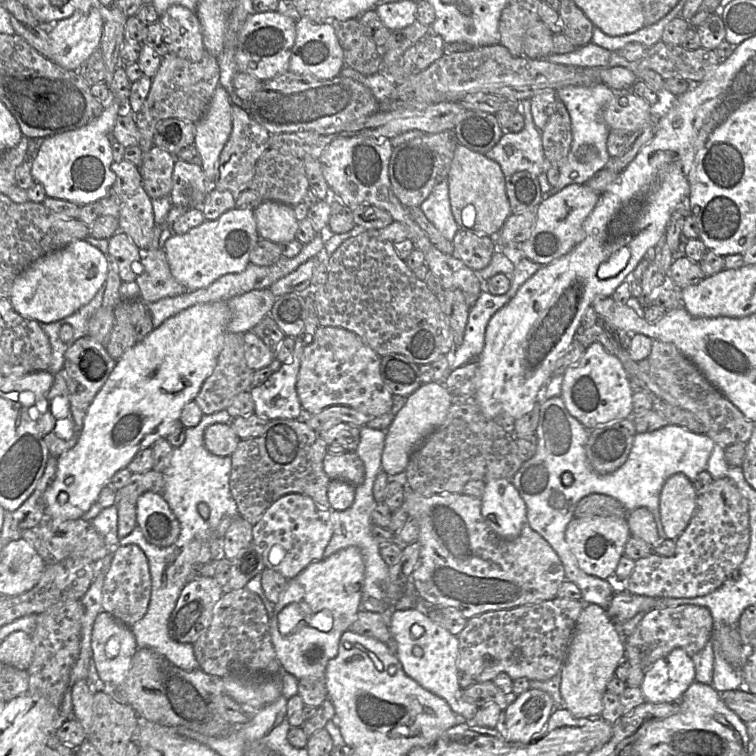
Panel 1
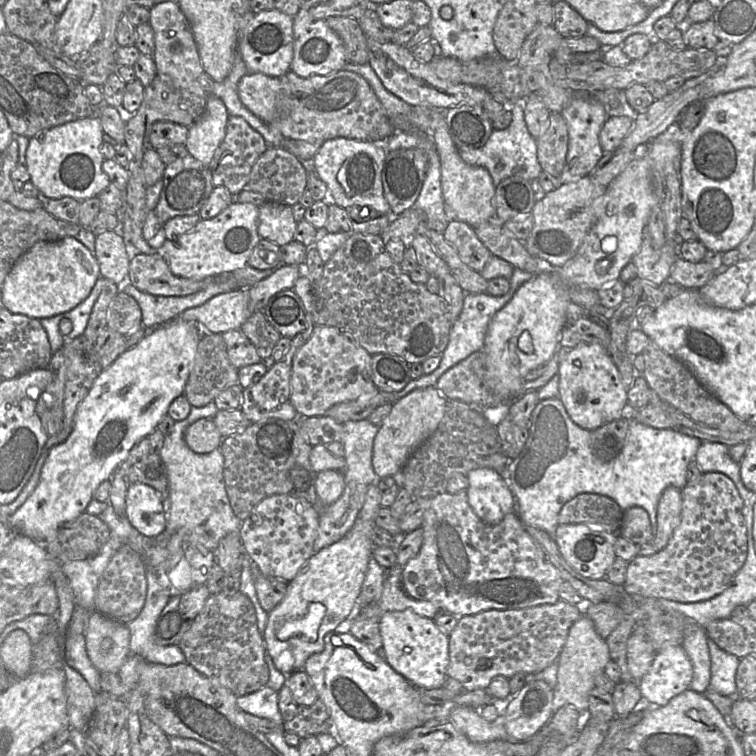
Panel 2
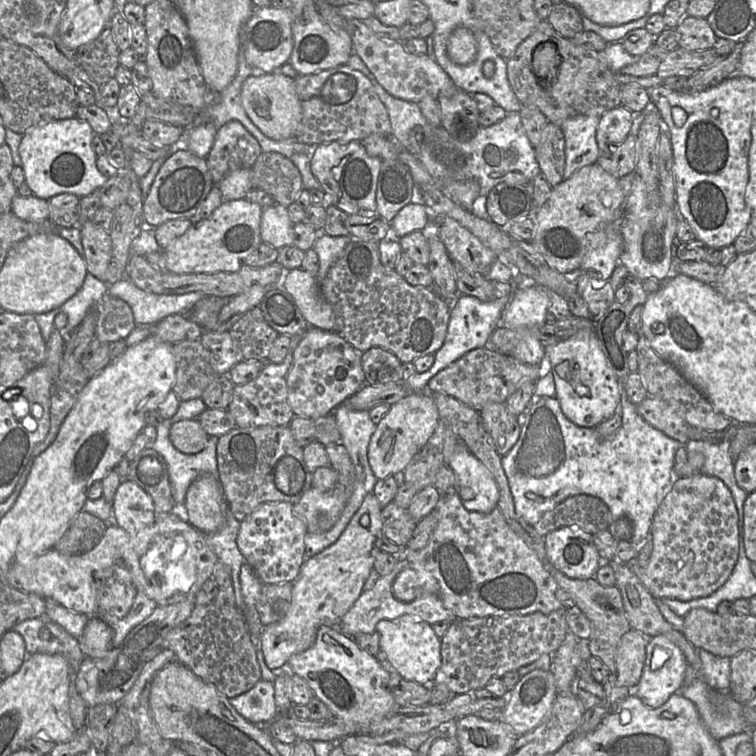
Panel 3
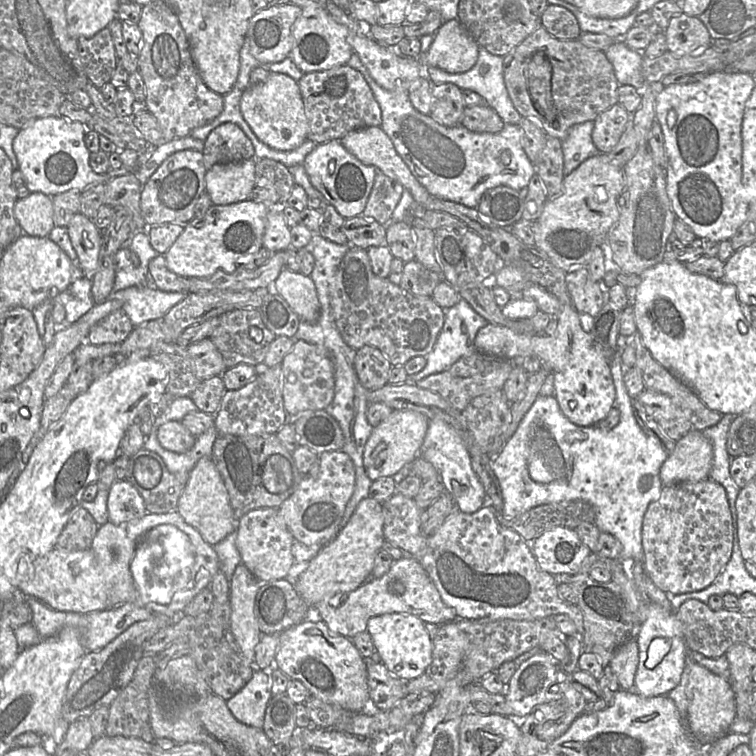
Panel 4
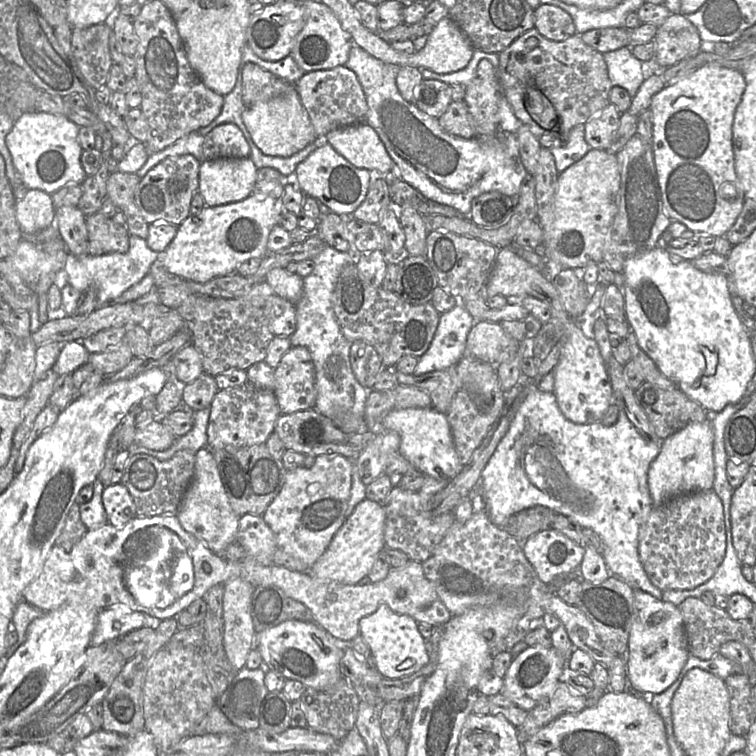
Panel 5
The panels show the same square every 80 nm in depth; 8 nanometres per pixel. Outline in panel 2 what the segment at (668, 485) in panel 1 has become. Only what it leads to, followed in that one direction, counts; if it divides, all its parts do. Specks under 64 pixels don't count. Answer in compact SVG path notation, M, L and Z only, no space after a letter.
M675 486L667 487L659 500L657 508L657 529L652 544L658 549L663 549L674 531L681 523L682 491Z

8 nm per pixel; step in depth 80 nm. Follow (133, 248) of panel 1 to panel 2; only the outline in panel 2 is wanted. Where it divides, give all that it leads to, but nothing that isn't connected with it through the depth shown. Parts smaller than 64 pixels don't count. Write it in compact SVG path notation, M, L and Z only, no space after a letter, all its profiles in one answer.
M115 231L97 235L94 255L99 263L101 277L116 284L128 279L130 259L121 235Z

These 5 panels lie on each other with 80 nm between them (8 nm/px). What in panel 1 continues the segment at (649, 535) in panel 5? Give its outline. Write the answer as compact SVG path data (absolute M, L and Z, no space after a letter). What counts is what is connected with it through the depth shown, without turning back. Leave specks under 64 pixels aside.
M731 478L714 479L707 490L698 494L696 509L687 528L676 539L673 556L651 554L635 561L635 567L626 581L626 591L652 598L695 598L707 595L718 589L731 578L744 561L750 543L748 502L741 495Z

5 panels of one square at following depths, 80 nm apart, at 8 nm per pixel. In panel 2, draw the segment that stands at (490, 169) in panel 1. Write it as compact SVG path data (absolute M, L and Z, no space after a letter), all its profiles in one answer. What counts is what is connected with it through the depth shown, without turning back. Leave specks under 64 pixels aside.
M434 110L429 131L420 131L430 136L440 158L441 188L444 202L449 208L451 219L464 222L471 227L494 221L493 197L496 185L488 170L481 166L469 165L463 161L447 128L444 112Z

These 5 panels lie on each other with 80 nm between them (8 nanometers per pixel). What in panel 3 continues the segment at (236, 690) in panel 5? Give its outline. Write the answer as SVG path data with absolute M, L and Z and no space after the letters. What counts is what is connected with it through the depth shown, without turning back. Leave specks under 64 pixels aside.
M261 679L253 688L236 697L229 698L230 704L246 720L253 724L268 723L278 716L273 683Z

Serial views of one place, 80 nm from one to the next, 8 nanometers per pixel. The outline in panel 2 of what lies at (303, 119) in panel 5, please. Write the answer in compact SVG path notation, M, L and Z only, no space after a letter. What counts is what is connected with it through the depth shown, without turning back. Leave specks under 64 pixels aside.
M247 73L238 83L243 105L265 123L270 123L282 109L283 83L278 77Z

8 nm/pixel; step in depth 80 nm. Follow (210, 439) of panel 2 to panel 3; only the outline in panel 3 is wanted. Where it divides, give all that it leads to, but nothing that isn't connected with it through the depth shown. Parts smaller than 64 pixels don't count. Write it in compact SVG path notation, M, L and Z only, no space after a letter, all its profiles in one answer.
M197 419L175 422L169 431L169 439L174 447L184 454L195 454L202 451L209 435Z

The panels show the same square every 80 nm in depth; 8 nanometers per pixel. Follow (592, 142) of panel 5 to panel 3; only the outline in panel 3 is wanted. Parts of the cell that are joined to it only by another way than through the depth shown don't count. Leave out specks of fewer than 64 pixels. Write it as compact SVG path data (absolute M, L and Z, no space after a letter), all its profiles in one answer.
M622 104L604 113L596 130L596 141L600 151L621 144L631 133L633 113Z

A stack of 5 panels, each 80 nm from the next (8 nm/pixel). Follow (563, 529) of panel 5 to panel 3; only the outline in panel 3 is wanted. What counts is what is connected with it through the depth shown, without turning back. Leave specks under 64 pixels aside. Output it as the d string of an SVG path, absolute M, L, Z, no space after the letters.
M579 494L567 498L558 504L553 510L546 512L532 527L542 536L561 527L579 527L590 532L593 534L593 541L603 564L607 564L611 560L617 560L616 552L618 541L608 531L612 523L613 519L610 510L601 499L587 494Z

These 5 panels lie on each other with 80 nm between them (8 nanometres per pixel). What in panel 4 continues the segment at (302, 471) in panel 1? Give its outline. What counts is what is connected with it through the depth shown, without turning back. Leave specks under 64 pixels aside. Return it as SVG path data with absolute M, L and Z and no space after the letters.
M276 434L219 435L212 447L212 459L223 479L231 508L238 520L254 509L278 508L296 491L304 477L291 451L283 446Z

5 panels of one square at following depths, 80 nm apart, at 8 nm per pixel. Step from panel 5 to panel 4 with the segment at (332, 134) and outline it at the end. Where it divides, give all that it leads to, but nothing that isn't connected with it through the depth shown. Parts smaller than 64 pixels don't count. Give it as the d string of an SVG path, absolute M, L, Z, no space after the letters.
M372 126L352 131L345 135L340 142L348 152L353 154L363 164L373 166L377 171L381 171L386 176L398 181L406 191L410 193L415 204L420 206L423 210L428 210L425 206L427 204L427 199L436 196L430 194L413 176L408 166L395 150L391 139L381 127Z

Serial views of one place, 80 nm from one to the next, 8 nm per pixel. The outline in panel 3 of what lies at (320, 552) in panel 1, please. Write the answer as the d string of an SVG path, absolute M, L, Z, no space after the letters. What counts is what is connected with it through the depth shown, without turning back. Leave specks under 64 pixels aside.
M267 502L258 506L243 521L237 535L237 545L262 584L292 584L306 560L306 524L293 512L289 502Z

